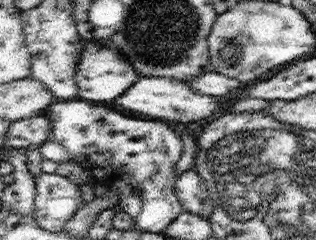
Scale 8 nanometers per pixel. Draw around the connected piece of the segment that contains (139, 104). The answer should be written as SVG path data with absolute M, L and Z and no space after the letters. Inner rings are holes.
M142 76L140 80L123 96L111 102L110 105L117 109L125 109L128 114L139 115L155 120L170 121L172 124L176 122L191 123L193 121L201 121L207 119L211 115L215 115L221 108L221 103L226 100L224 98L219 101L219 96L203 95L199 91L195 91L185 80L177 78Z

